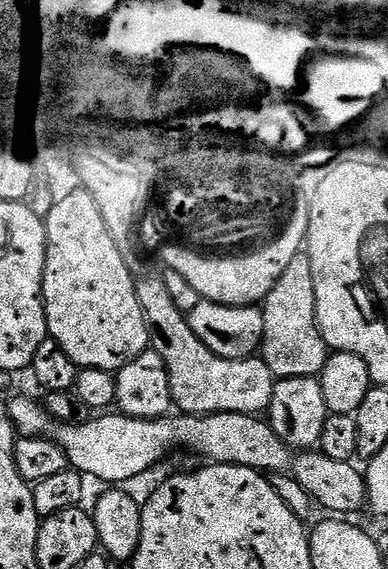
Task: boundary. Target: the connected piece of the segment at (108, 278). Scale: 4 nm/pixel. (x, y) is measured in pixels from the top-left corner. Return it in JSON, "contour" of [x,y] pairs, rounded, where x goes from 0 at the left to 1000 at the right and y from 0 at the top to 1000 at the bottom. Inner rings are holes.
{"contour":[[[209,330],[170,351],[139,355],[113,399],[124,434],[108,513],[126,589],[160,612],[160,619],[191,633],[198,647],[253,647],[291,654],[309,650],[369,615],[384,613],[387,575],[371,561],[366,534],[356,534],[345,487],[327,475],[304,436],[284,418],[242,348]]]}

